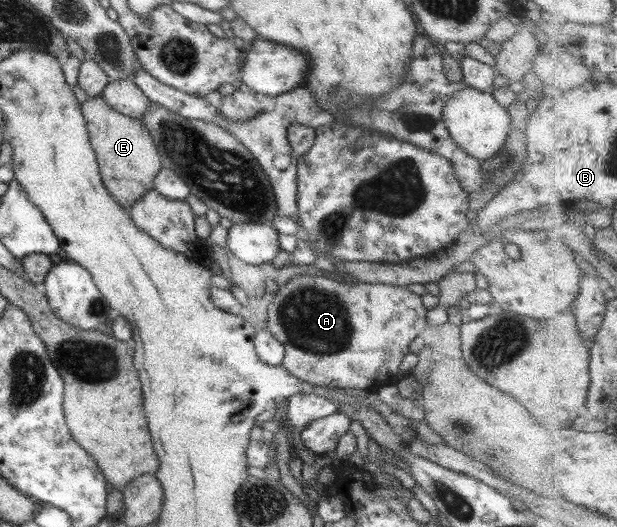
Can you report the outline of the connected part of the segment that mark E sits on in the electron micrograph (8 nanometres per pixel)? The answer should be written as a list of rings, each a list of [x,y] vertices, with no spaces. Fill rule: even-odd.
[[[100,94],[88,97],[80,104],[80,111],[86,122],[88,139],[103,186],[109,196],[127,210],[146,192],[154,190],[153,179],[162,167],[157,147],[139,119],[126,117],[109,108]]]

